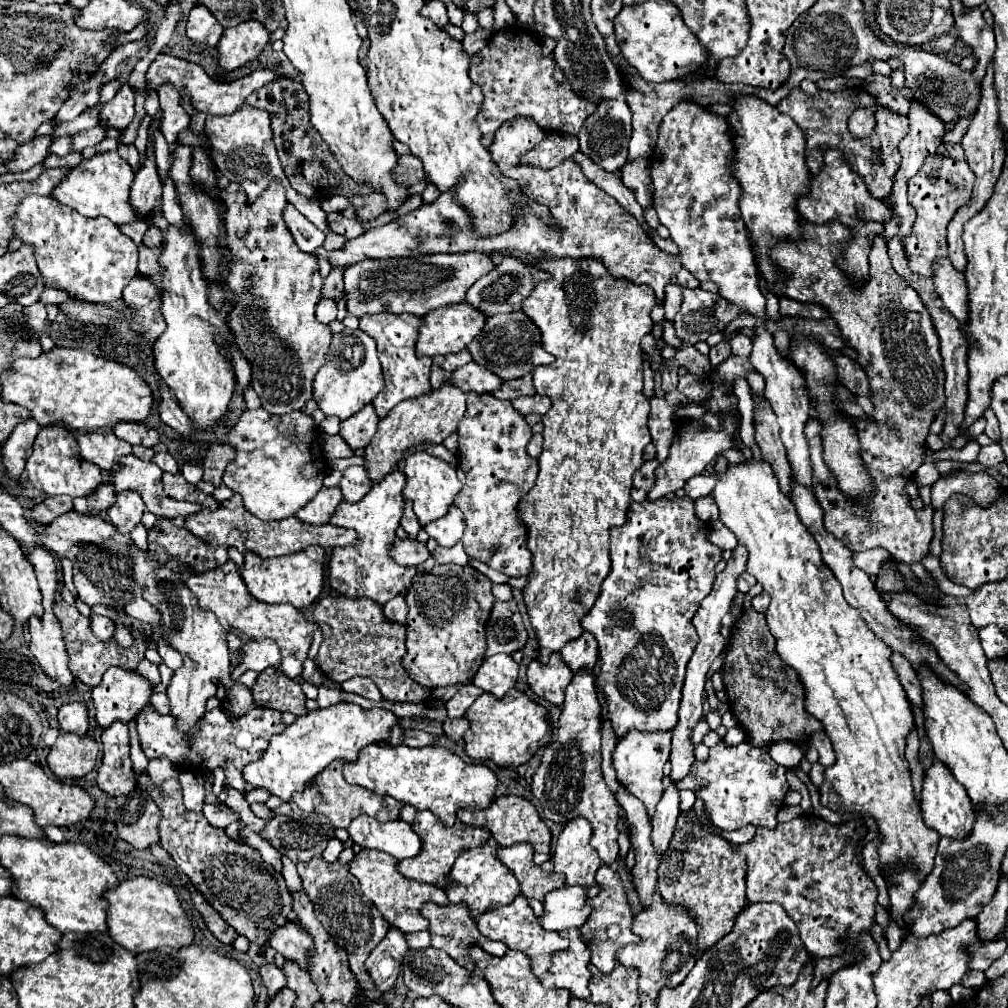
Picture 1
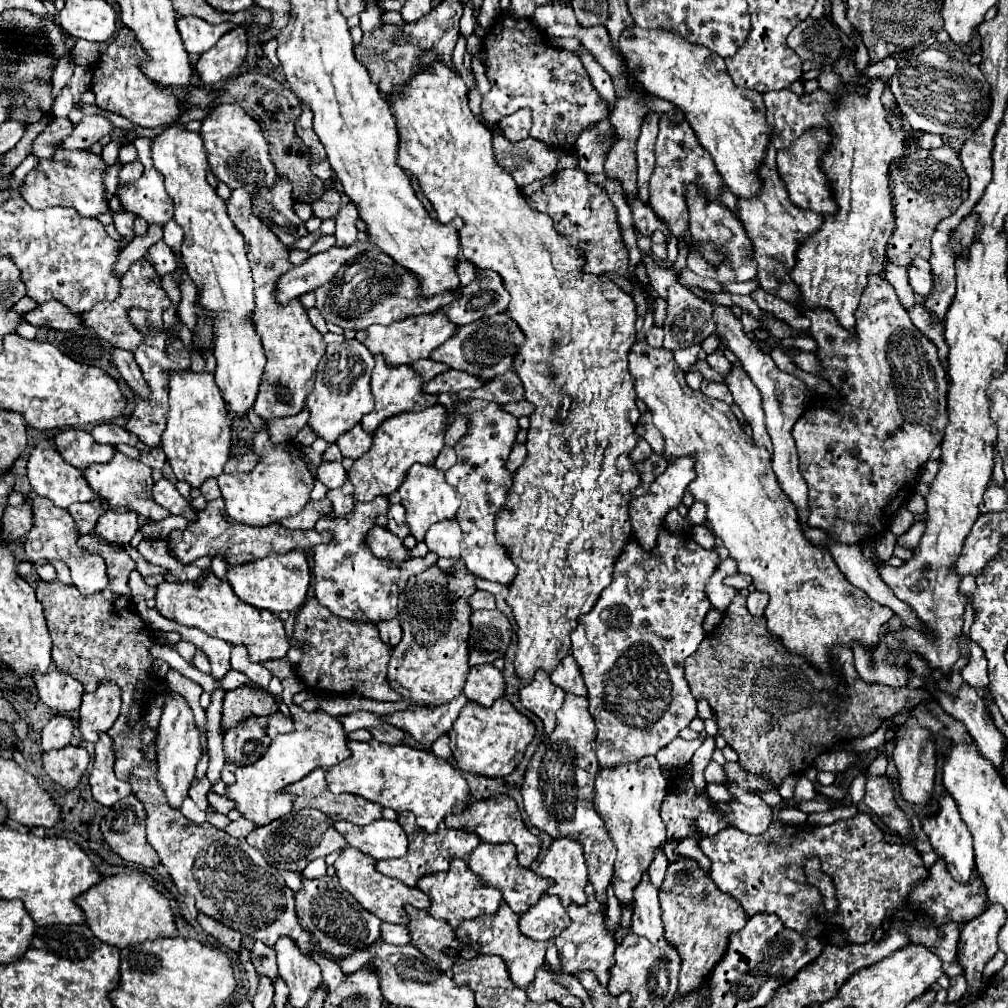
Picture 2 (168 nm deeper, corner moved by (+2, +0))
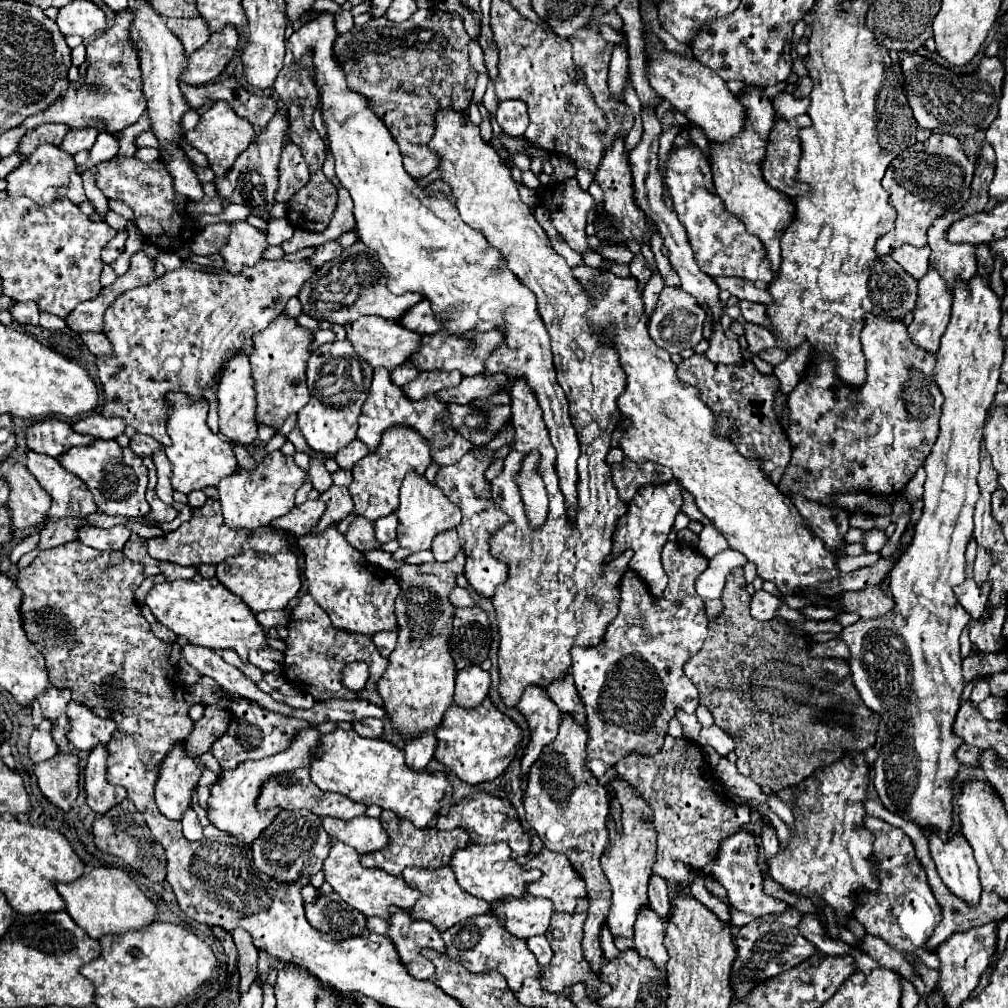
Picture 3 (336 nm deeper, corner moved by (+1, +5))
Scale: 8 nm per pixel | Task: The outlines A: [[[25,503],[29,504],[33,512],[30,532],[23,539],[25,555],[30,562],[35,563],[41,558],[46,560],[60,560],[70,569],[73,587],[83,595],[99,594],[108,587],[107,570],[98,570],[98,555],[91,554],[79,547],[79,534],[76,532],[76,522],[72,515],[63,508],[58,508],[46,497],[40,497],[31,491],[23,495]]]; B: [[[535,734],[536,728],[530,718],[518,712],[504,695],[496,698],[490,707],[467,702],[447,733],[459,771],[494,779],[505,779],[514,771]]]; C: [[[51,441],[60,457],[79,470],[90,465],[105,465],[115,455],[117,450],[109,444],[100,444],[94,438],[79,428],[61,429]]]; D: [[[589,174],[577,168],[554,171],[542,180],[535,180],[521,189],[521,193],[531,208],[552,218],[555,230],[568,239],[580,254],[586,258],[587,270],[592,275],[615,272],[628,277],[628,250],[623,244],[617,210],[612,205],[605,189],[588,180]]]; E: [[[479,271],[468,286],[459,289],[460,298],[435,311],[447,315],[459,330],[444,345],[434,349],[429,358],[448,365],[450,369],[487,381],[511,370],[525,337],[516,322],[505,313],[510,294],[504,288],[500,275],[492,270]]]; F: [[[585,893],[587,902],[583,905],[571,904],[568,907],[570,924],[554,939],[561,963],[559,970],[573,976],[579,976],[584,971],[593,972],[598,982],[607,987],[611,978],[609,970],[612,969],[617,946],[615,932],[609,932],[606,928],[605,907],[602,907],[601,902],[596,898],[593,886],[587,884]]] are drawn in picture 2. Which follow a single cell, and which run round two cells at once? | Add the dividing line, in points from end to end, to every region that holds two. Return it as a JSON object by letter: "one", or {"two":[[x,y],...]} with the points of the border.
{"A":"one","B":"one","C":"one","D":"one","E":{"two":[[504,313],[496,313],[458,326]]},"F":"one"}

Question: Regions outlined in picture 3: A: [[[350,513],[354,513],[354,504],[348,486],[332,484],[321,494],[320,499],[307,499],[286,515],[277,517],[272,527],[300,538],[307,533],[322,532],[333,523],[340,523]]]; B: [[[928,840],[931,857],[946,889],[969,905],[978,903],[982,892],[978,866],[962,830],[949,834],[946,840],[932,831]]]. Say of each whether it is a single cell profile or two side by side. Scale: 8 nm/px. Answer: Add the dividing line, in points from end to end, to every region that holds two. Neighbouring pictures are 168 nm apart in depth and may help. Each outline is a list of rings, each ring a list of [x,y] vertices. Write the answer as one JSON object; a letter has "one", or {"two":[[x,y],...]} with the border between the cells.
{"A":{"two":[[320,499],[325,503],[325,507],[313,528],[314,531]]},"B":"one"}

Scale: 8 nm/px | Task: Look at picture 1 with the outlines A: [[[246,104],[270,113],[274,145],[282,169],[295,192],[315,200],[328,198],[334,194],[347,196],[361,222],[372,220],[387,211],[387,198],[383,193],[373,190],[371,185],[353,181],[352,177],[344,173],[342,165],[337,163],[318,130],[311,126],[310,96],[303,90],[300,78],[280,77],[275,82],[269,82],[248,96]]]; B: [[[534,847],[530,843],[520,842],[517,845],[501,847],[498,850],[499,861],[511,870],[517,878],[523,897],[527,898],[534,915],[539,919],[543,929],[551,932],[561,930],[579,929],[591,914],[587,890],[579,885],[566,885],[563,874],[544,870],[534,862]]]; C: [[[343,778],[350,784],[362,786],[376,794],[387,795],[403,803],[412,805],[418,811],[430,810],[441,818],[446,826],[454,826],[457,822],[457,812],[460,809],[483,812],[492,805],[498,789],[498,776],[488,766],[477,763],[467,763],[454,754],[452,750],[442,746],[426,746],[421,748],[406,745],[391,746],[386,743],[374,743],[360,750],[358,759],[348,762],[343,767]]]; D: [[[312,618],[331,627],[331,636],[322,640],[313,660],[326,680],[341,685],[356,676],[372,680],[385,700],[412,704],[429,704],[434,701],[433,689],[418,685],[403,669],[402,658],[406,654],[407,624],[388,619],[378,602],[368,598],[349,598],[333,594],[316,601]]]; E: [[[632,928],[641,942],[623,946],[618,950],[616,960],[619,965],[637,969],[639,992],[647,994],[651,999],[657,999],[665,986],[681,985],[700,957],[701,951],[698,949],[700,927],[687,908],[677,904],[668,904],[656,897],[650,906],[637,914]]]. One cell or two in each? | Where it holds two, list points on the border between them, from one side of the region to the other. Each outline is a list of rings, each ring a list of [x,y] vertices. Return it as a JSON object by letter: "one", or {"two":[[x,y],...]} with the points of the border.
{"A":{"two":[[375,191],[366,195],[348,196]]},"B":{"two":[[565,885],[551,889],[543,897],[543,912],[539,918]]},"C":"one","D":"one","E":"one"}

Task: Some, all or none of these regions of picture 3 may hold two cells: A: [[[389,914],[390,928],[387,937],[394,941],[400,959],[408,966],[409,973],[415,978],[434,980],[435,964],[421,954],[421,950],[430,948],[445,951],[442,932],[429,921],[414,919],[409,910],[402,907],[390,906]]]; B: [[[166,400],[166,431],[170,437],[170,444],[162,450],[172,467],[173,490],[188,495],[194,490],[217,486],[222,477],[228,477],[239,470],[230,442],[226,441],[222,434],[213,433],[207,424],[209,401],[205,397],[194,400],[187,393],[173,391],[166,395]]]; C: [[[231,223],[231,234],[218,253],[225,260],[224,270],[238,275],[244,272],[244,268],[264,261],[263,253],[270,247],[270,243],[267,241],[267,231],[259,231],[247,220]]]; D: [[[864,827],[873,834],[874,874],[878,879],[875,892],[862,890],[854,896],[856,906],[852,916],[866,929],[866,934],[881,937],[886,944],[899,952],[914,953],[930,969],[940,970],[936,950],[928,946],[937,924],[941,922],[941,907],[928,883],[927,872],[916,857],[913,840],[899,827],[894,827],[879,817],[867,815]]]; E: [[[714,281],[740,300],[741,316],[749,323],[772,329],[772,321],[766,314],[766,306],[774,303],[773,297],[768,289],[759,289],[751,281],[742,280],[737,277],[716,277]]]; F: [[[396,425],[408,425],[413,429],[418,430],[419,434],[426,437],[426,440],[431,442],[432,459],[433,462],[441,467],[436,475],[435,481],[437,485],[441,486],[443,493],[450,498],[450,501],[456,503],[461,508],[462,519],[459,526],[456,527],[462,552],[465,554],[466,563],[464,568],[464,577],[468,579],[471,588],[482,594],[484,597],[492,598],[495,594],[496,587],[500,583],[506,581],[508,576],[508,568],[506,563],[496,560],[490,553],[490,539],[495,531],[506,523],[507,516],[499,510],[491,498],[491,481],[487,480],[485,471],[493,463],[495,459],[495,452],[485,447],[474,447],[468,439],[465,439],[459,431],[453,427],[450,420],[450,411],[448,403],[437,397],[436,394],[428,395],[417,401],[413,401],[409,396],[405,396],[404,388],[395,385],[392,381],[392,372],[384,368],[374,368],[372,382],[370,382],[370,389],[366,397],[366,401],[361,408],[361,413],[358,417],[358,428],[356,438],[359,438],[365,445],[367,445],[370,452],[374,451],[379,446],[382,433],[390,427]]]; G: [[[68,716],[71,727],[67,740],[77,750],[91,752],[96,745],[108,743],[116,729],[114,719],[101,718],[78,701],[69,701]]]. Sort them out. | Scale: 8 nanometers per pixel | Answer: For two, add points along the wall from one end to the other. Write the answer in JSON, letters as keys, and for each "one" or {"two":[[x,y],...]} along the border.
{"A":"one","B":"one","C":"one","D":"one","E":{"two":[[740,300],[746,299],[766,305]]},"F":{"two":[[474,447],[454,463],[441,467]]},"G":"one"}

